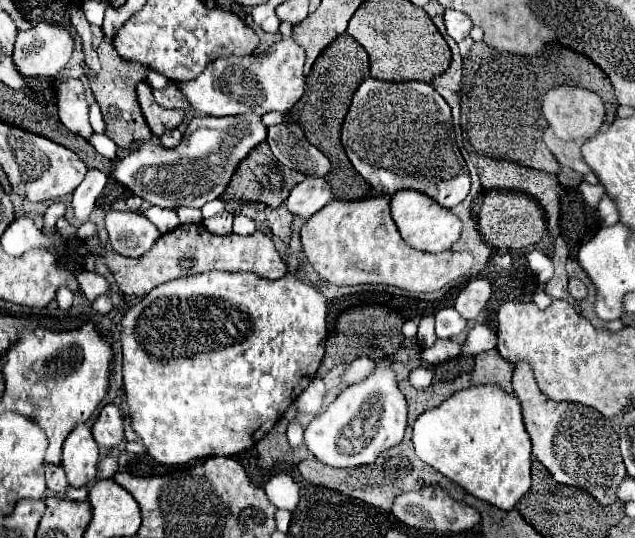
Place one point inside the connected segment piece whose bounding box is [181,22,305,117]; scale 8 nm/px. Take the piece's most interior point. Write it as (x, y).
(274, 81)

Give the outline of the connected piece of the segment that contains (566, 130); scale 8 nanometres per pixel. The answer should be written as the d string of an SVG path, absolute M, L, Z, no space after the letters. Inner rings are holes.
M579 87L551 89L549 95L545 95L545 99L543 99L543 113L545 113L545 119L549 121L549 127L553 129L553 133L565 141L593 137L605 119L603 101L595 93L589 93Z

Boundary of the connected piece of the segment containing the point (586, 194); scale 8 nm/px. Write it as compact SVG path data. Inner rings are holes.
M581 181L581 183L577 185L577 189L579 189L579 193L583 195L583 199L585 199L585 203L587 203L589 207L597 207L597 203L599 203L603 191L605 191L601 185L591 185L591 183L587 183L587 181Z

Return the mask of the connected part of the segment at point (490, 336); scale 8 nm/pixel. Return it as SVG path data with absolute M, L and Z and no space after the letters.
M475 325L467 333L467 337L465 337L463 345L461 345L461 355L463 357L475 357L479 353L491 351L495 345L497 345L495 333L487 325Z

